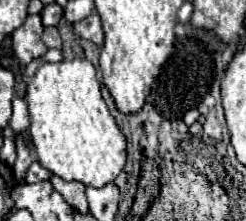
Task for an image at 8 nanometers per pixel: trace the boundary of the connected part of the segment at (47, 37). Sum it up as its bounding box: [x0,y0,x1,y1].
[44,27,62,49]

